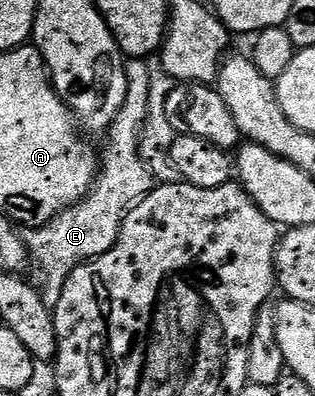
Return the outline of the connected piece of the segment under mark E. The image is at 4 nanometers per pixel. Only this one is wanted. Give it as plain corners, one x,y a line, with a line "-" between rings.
126,60
125,74
127,75
127,95
123,95
123,107
119,107
115,119
109,124
107,130
109,142
105,145
105,153
103,149
97,180
90,187
89,193
69,209
57,213
55,219
51,219
46,225
30,228
27,233
29,256
32,264
34,266
37,264
37,269
41,272
39,288
43,303
48,309
56,309
63,287
67,283
71,271
75,271
77,265
84,265
85,262
91,261
95,257
102,257
104,253
111,251
111,247
115,247
127,214
155,188
154,170
146,164
140,155
140,137
145,120
148,118
148,103
150,102
151,71
148,60

